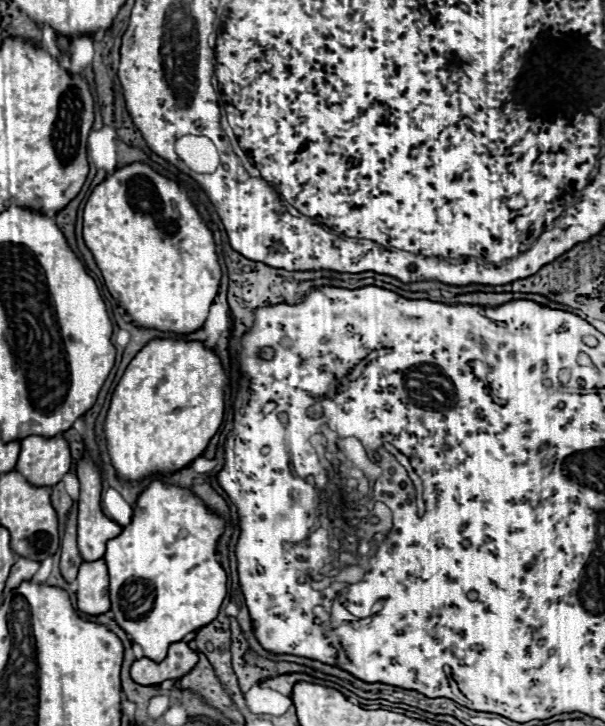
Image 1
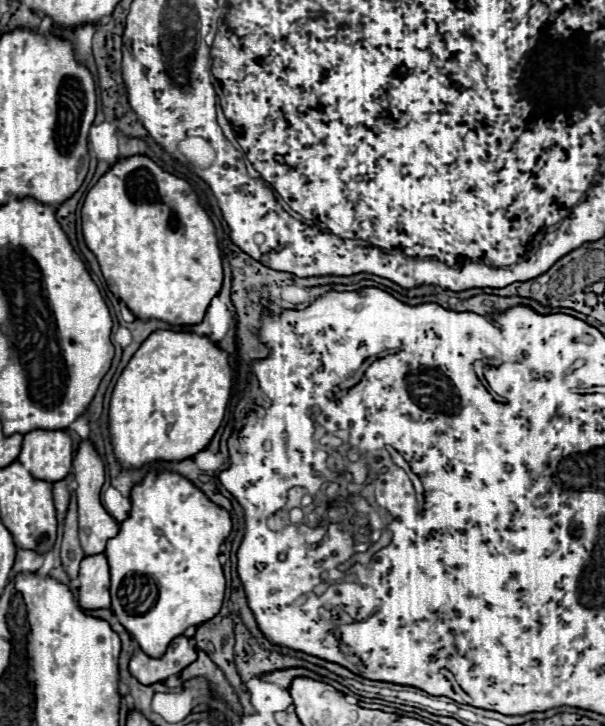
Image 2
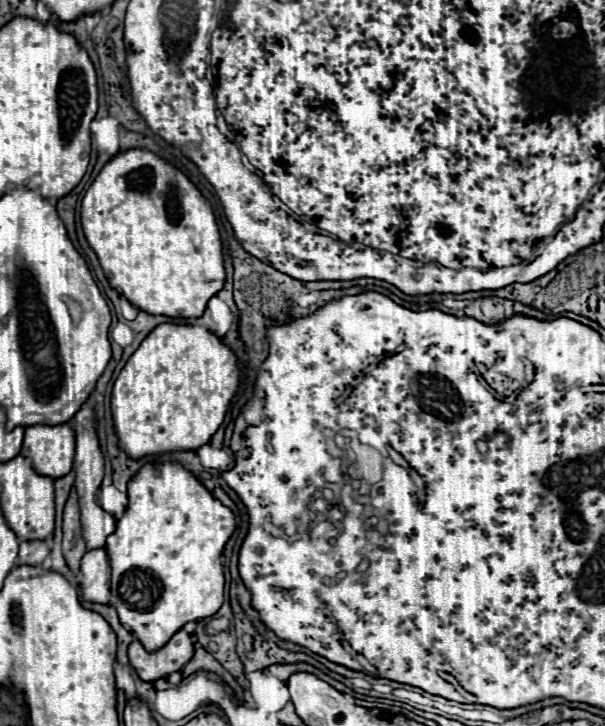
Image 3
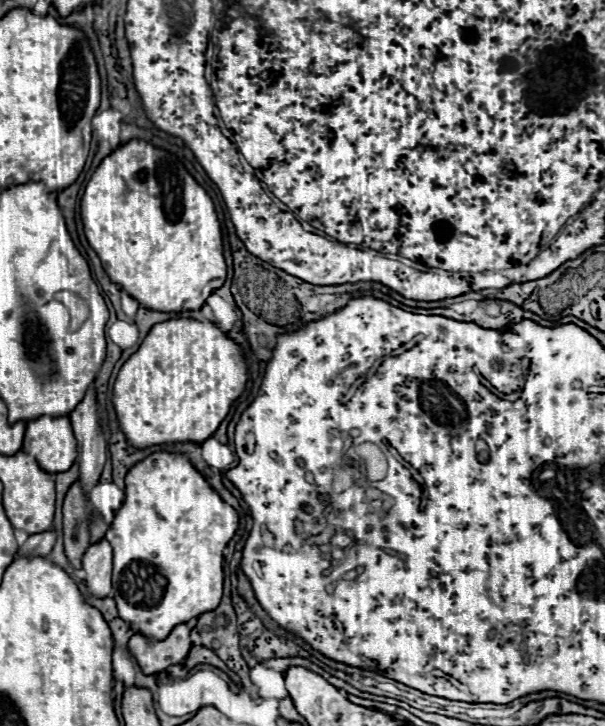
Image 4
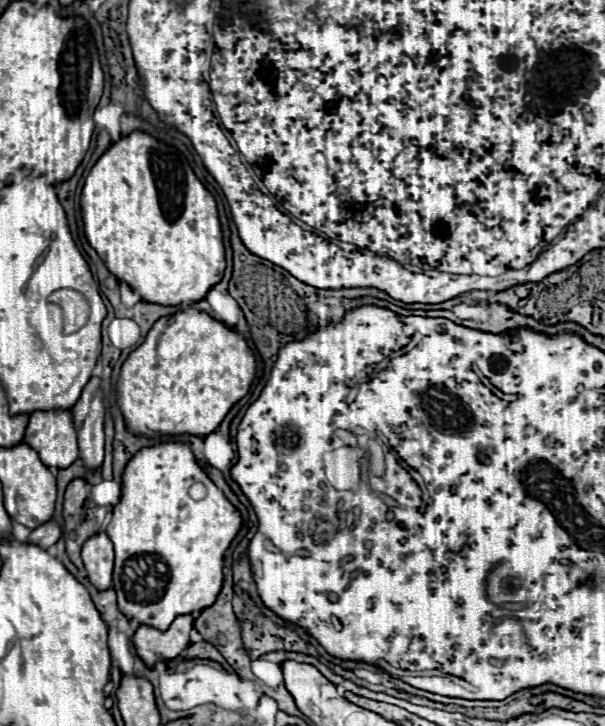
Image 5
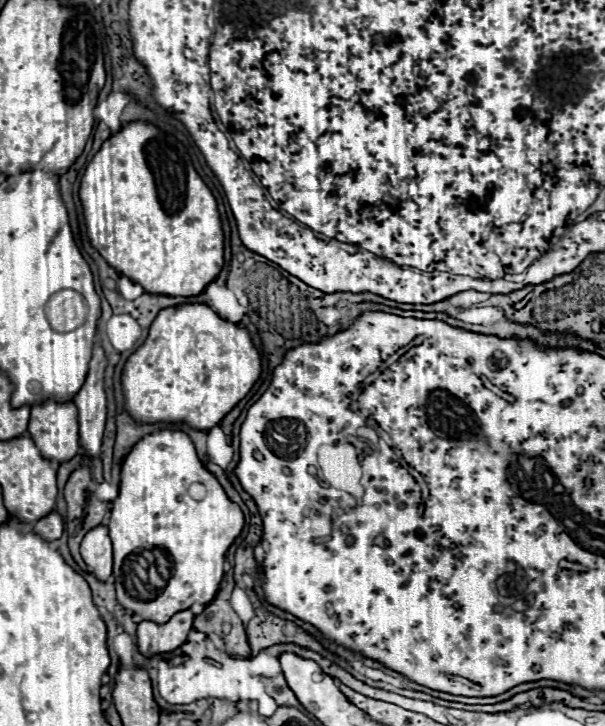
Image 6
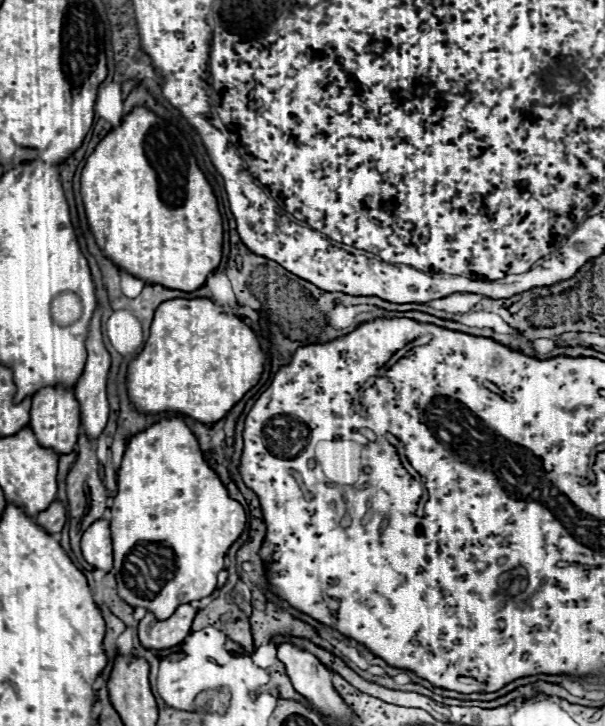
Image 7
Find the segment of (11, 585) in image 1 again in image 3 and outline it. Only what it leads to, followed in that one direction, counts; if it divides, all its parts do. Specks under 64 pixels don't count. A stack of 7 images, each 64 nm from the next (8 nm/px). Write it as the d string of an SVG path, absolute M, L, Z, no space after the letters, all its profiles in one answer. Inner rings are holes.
M22 542L16 566L40 566L44 558L50 554L48 542Z

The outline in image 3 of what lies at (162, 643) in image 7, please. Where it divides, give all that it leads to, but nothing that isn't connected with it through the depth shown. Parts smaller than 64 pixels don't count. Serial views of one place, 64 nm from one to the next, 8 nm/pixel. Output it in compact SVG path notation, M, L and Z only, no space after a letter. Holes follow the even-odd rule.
M178 630L158 652L146 652L140 642L132 642L128 654L130 666L136 670L140 680L154 682L158 678L166 678L174 672L180 672L184 664L192 660L194 644L188 632Z

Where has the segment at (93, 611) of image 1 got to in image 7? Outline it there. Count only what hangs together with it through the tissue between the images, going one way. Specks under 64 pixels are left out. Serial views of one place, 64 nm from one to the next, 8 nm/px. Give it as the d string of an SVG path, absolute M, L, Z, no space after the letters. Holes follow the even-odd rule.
M106 520L94 522L82 536L82 554L96 570L110 572L112 568L112 540L110 524Z

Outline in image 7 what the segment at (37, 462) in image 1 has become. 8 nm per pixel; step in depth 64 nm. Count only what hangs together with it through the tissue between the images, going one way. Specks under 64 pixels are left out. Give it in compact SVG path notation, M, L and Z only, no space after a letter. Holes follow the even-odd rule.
M60 386L42 388L38 394L32 396L32 410L30 410L30 424L28 426L36 434L36 440L42 448L50 448L58 456L70 454L76 446L78 432L80 432L80 406L74 398L74 392L60 388Z

